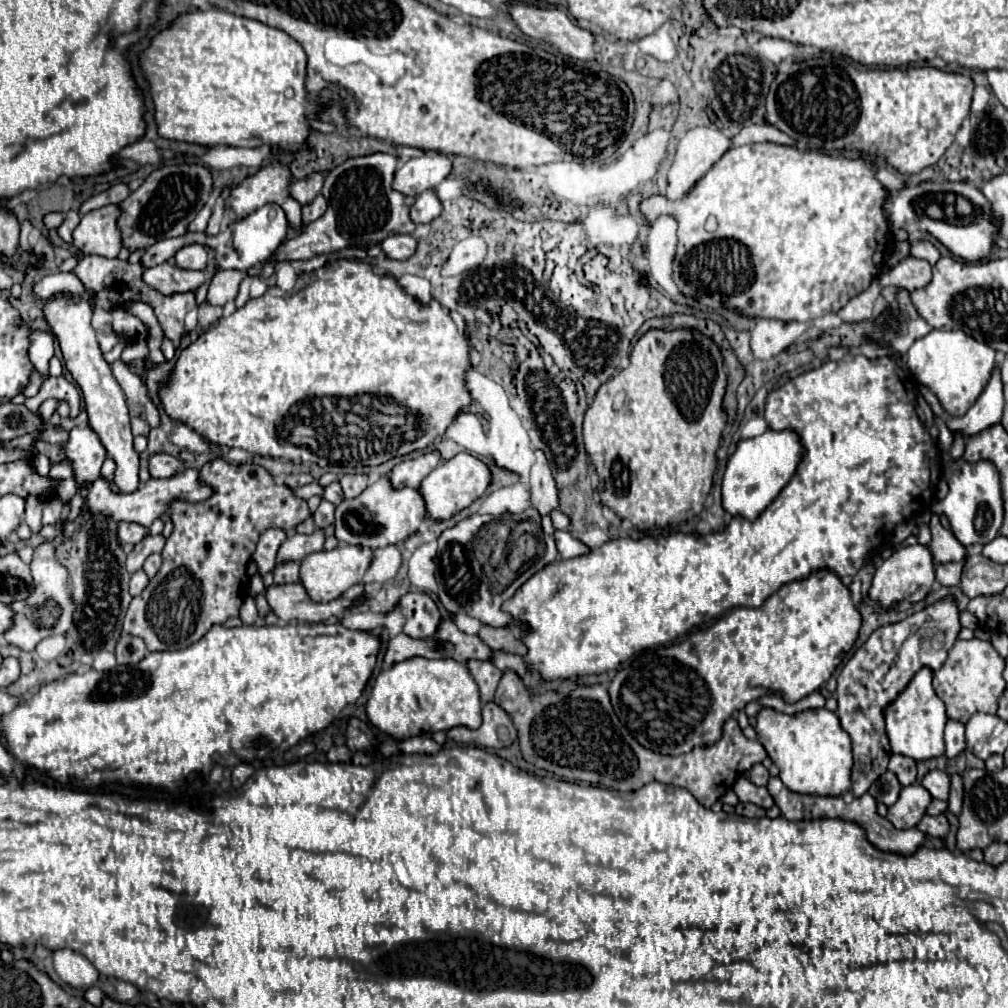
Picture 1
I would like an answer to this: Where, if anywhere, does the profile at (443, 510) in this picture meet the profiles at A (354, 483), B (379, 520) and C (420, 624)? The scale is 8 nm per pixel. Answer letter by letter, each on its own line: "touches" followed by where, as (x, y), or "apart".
A: apart
B: touches (423, 502)
C: apart

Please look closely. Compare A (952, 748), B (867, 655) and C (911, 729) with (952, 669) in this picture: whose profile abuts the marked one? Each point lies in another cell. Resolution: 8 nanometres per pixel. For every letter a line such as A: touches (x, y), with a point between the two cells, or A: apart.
A: touches (957, 721)
B: touches (947, 656)
C: touches (939, 696)

